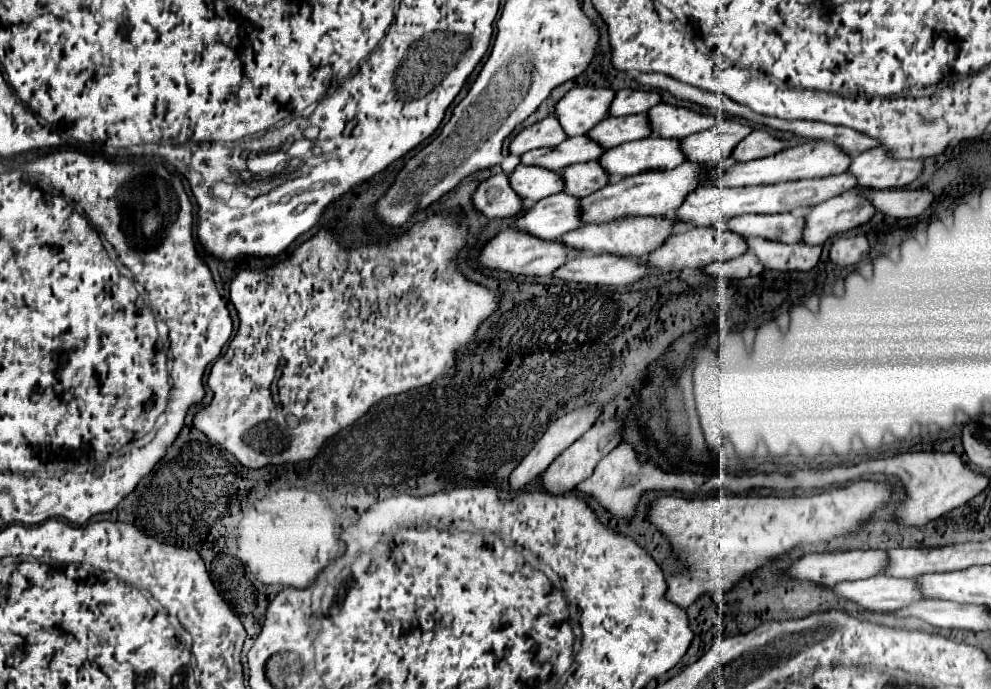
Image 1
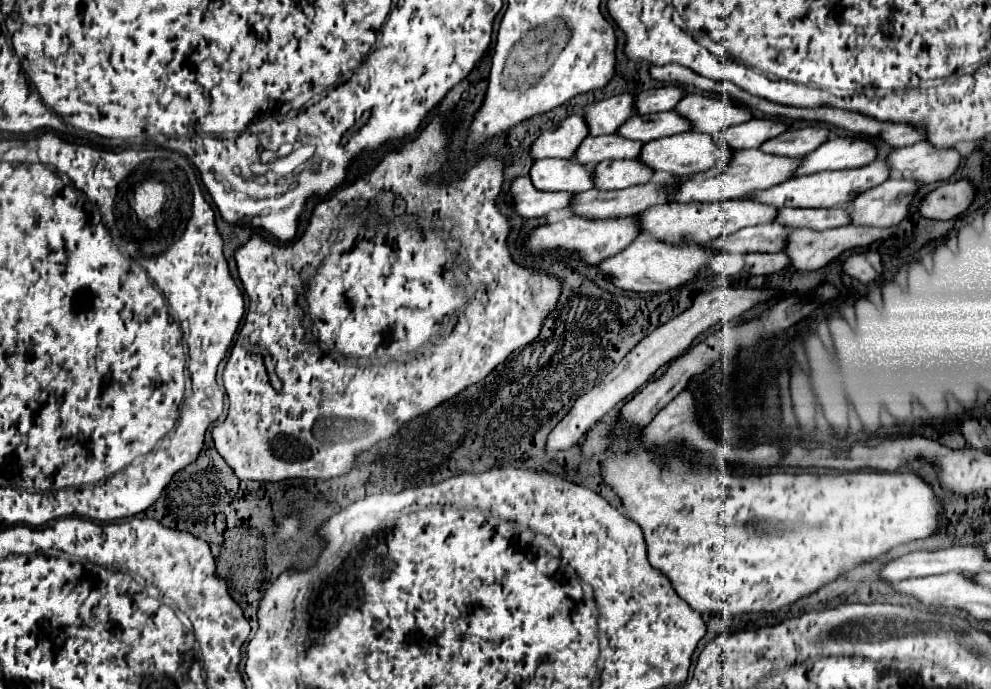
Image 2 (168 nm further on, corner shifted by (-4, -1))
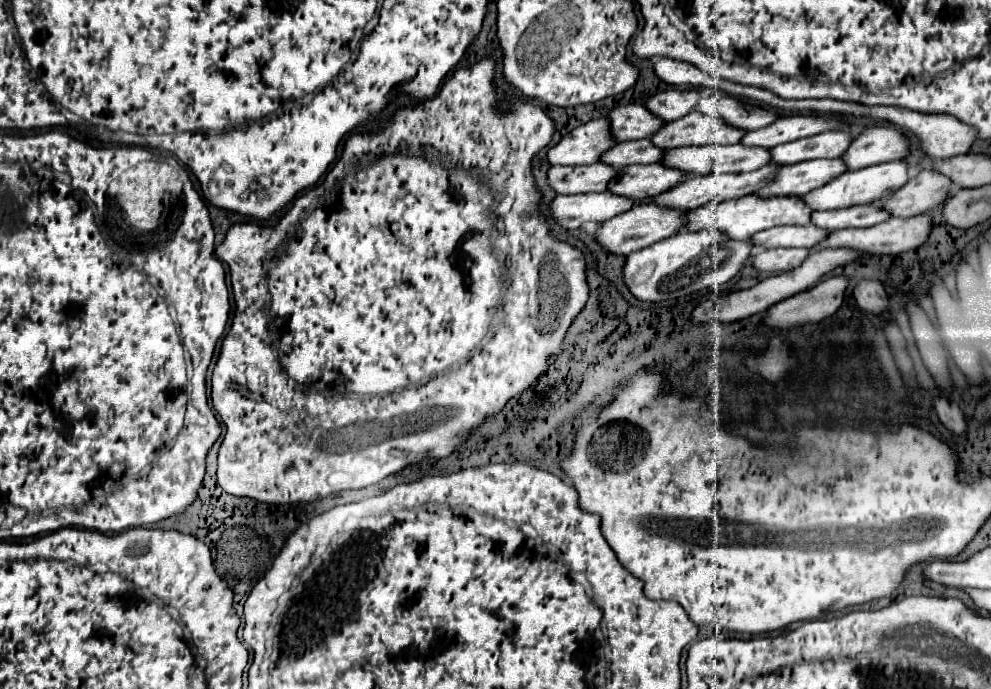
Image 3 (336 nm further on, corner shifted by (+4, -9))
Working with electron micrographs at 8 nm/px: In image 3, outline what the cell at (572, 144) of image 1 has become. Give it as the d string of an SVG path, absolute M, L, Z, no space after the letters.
M633 140L633 142L619 142L615 148L603 154L601 162L613 166L613 168L623 168L631 164L653 164L661 162L663 158L663 148L657 148L655 144L649 144L649 140Z

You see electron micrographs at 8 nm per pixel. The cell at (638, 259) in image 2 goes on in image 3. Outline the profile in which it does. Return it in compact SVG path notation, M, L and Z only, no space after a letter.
M679 232L627 256L623 278L635 298L663 302L729 282L751 258L751 240L723 240L719 232Z

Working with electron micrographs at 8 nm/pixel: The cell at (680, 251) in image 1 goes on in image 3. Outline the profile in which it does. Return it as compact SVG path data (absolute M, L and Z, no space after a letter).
M775 226L757 232L751 242L765 248L813 248L829 236L827 230L809 226Z

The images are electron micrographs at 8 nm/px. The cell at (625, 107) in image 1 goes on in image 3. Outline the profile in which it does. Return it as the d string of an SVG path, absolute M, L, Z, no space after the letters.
M665 90L661 94L655 94L649 102L647 108L657 114L663 120L679 120L693 112L695 104L701 100L697 90Z

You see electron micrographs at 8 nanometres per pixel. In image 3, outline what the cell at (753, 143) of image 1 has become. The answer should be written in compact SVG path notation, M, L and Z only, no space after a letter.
M831 130L809 138L799 138L789 144L771 148L773 162L777 164L797 164L815 158L837 158L847 152L847 144L853 136L845 130Z

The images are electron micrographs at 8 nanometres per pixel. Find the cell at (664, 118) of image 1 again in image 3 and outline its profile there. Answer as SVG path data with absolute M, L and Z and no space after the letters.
M721 92L709 96L709 98L703 98L697 108L697 112L703 112L703 114L719 114L725 118L727 124L735 126L735 128L743 128L743 130L759 130L767 124L773 124L779 114L773 112L773 110L765 110L765 108L745 108L745 102L733 98L733 96L727 96Z

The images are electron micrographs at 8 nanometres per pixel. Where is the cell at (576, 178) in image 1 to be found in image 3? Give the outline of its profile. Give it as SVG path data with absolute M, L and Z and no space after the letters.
M635 164L621 168L619 176L611 180L609 190L633 200L645 200L675 188L685 176L685 172L667 168L665 164Z

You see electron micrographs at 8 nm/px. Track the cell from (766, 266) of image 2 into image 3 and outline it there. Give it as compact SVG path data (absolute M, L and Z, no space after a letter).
M754 247L751 252L751 264L769 274L777 272L789 272L803 264L803 260L809 256L807 248L771 248Z

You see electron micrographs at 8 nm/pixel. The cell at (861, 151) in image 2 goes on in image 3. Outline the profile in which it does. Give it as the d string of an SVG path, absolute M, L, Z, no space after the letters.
M883 126L883 128L867 128L863 130L849 150L841 156L849 170L861 170L867 166L903 160L911 152L911 140L903 136L899 130Z

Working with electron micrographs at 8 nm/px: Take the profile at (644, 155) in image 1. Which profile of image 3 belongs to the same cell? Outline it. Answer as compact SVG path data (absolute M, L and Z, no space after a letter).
M685 146L665 150L663 164L687 174L719 174L719 172L751 172L771 162L769 148L733 146Z

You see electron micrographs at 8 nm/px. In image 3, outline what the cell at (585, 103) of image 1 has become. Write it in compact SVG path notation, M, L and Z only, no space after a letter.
M639 104L617 106L609 114L609 120L611 120L611 132L619 142L651 138L665 124L665 120L659 120L653 112L649 112L645 106Z

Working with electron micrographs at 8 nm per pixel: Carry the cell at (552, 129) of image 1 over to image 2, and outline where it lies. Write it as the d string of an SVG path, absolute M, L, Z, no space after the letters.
M567 116L553 130L541 132L541 136L531 144L531 158L573 158L573 152L587 136L587 126L581 116Z

